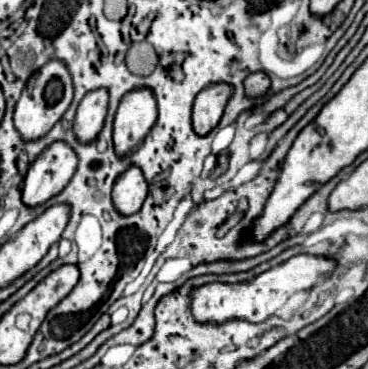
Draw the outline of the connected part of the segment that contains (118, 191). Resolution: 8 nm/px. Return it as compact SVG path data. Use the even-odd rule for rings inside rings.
M131 165L113 185L113 203L123 215L137 213L147 197L147 181L139 167Z

